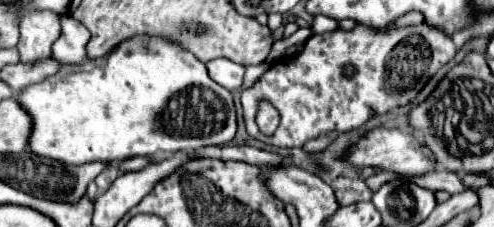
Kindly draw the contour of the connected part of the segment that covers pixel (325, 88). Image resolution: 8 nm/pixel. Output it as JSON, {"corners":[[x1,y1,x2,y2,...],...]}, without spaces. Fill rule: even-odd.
{"corners":[[423,22,419,28,395,28,389,26,387,30,373,30,365,28,363,24,357,24,353,30,333,30,323,34,313,34,299,56,291,56,285,60,275,62,251,88,241,92,241,104,243,104,243,116,247,124,247,132,271,146,277,148,293,148,303,146,307,140,313,140,327,132,349,132,361,124,365,124,373,114,385,114,397,106,407,104,413,100,419,90,425,86,425,82,451,58,455,56,455,44,453,40,439,28,429,26],[353,64,357,68,353,78,343,76,343,66],[267,100,271,102,277,112,281,114,281,124,273,136,265,136,257,130,255,114,259,108,259,102]]}

